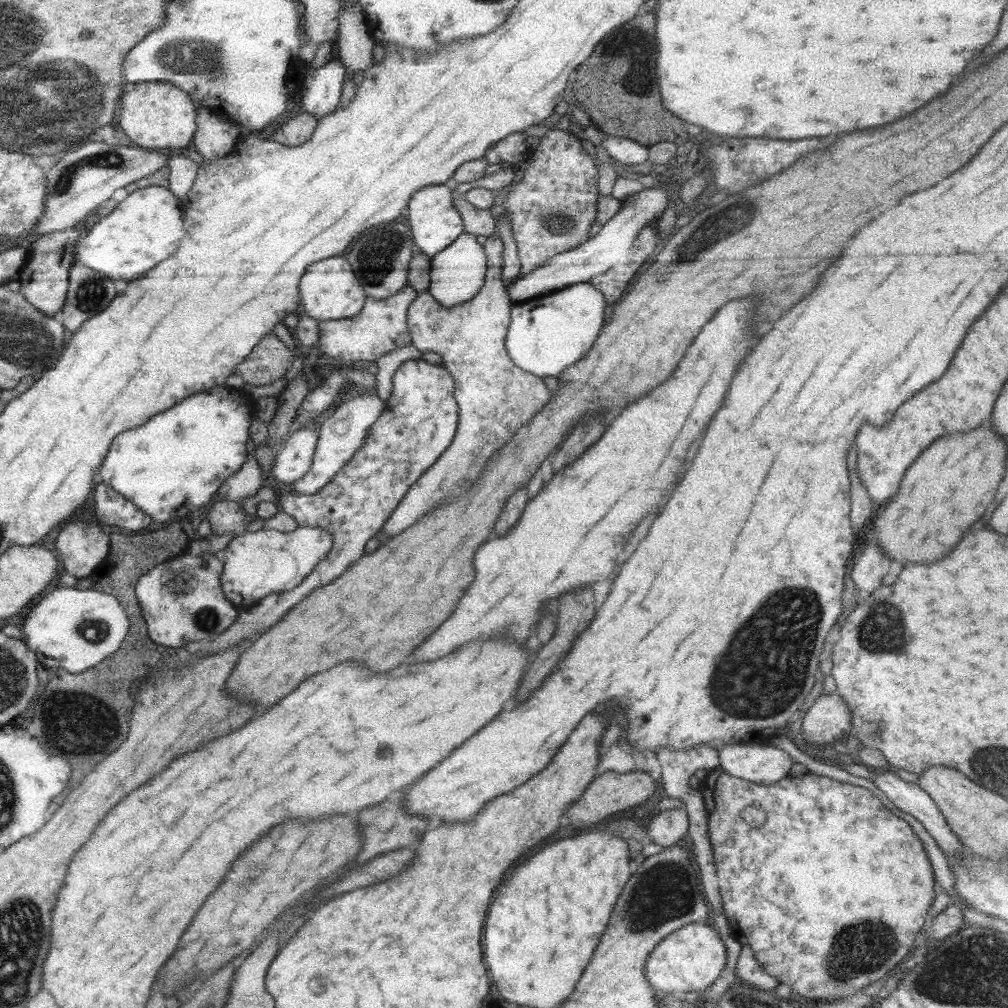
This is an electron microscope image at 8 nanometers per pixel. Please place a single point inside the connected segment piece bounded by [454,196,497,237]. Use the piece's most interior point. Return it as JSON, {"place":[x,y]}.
{"place":[476,221]}

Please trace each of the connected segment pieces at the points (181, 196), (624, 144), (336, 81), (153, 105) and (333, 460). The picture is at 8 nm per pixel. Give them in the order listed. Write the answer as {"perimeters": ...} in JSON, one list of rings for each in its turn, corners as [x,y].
{"perimeters":[[[[178,155],[169,157],[167,165],[170,168],[168,190],[178,198],[178,201],[185,202],[196,180],[198,163],[184,155]]],[[[604,134],[598,146],[602,146],[606,150],[606,155],[615,158],[618,162],[627,165],[643,163],[648,165],[649,147],[628,138]]],[[[338,58],[316,69],[310,68],[301,90],[301,102],[306,113],[319,118],[336,111],[348,75],[347,68]]],[[[139,82],[124,87],[120,102],[120,128],[144,148],[184,148],[193,142],[197,104],[193,98],[171,82]]],[[[355,388],[343,398],[340,406],[338,406],[324,422],[320,428],[316,449],[312,457],[312,466],[308,472],[291,484],[292,491],[298,496],[311,496],[316,494],[330,479],[346,465],[348,460],[352,459],[354,451],[362,447],[364,437],[368,433],[368,428],[374,425],[378,420],[378,415],[384,410],[385,403],[377,396],[376,392],[371,393],[366,389]]]]}

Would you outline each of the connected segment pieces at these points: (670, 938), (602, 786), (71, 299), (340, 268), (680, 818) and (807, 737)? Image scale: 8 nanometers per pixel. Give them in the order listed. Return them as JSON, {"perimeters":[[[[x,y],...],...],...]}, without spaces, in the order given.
{"perimeters":[[[[693,922],[668,934],[650,951],[644,963],[644,976],[658,995],[683,995],[686,992],[708,990],[726,966],[724,938],[710,925]]],[[[634,770],[628,774],[613,771],[601,772],[586,787],[582,796],[567,809],[564,820],[576,828],[585,829],[611,816],[611,814],[640,805],[648,797],[652,796],[655,789],[655,778],[643,771]]],[[[75,262],[69,271],[66,303],[56,320],[76,333],[94,314],[100,314],[117,296],[112,280]]],[[[324,258],[310,264],[300,278],[298,291],[304,312],[318,322],[352,318],[362,310],[366,298],[350,264],[344,258]]],[[[684,807],[660,812],[658,818],[650,822],[648,834],[652,843],[670,848],[684,837],[690,826],[689,817]]],[[[825,692],[807,708],[802,721],[801,734],[806,744],[823,749],[847,736],[852,729],[852,712],[844,700],[835,693]]]]}

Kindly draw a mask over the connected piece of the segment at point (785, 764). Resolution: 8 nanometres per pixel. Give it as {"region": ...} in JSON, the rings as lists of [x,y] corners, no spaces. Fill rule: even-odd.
{"region":[[[732,743],[719,750],[719,768],[736,778],[770,785],[786,778],[794,764],[792,758],[773,746]]]}

